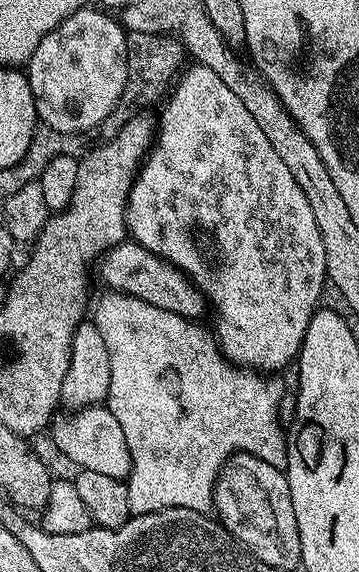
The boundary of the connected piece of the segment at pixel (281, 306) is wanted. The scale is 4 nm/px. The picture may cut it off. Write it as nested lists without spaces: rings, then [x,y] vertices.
[[[189,64],[189,65],[186,65],[186,66],[185,66],[185,67],[184,67],[184,69],[182,69],[182,70],[181,70],[181,71],[180,71],[180,74],[179,74],[179,77],[178,77],[178,78],[177,78],[177,79],[176,79],[176,82],[175,82],[175,85],[174,85],[174,86],[173,86],[173,87],[172,87],[172,90],[171,90],[171,93],[170,93],[170,94],[169,94],[169,95],[168,95],[168,97],[166,97],[166,98],[165,98],[165,99],[164,99],[164,102],[163,102],[163,105],[164,105],[164,104],[165,104],[165,107],[163,107],[163,108],[162,108],[162,110],[161,110],[161,118],[160,118],[160,114],[159,114],[159,121],[158,121],[158,122],[157,122],[157,123],[156,123],[156,126],[155,126],[155,141],[154,141],[154,143],[153,143],[153,145],[152,145],[152,146],[150,146],[150,147],[149,147],[149,152],[148,152],[148,154],[146,154],[146,155],[145,155],[145,157],[144,157],[144,159],[143,159],[143,161],[142,161],[142,163],[141,163],[141,169],[140,169],[140,170],[138,170],[138,172],[137,172],[137,177],[136,177],[136,178],[134,178],[134,179],[133,179],[133,186],[132,186],[132,188],[130,188],[130,190],[129,190],[129,203],[128,203],[128,204],[127,204],[127,208],[126,208],[126,209],[125,209],[125,228],[126,228],[126,231],[127,231],[127,234],[128,234],[128,237],[129,237],[129,238],[130,238],[130,239],[132,239],[132,241],[134,241],[134,242],[138,242],[138,243],[139,243],[139,245],[140,245],[140,246],[142,246],[142,247],[143,247],[143,248],[147,248],[147,249],[148,249],[148,250],[150,250],[150,252],[151,252],[151,253],[152,253],[152,254],[158,254],[158,256],[160,256],[160,257],[161,257],[161,258],[162,258],[162,259],[163,259],[163,260],[167,260],[167,261],[168,261],[168,262],[169,262],[169,263],[171,263],[171,265],[172,265],[172,266],[177,266],[177,267],[178,267],[178,268],[179,268],[179,269],[180,269],[180,270],[181,270],[181,271],[182,271],[182,272],[184,272],[184,273],[185,273],[185,275],[187,275],[187,276],[188,276],[188,278],[190,278],[190,280],[191,280],[191,281],[192,281],[192,282],[193,282],[193,283],[195,283],[195,285],[196,285],[196,286],[197,286],[197,289],[198,289],[198,290],[200,290],[200,291],[201,291],[201,293],[202,293],[202,294],[204,294],[204,295],[205,295],[205,297],[206,297],[206,299],[207,299],[207,302],[208,302],[208,305],[209,305],[209,306],[210,306],[210,307],[212,307],[212,309],[213,309],[213,306],[214,306],[214,308],[215,308],[215,309],[217,309],[217,319],[215,319],[215,320],[214,320],[214,322],[213,322],[213,326],[214,326],[214,327],[213,327],[213,326],[212,326],[212,329],[213,329],[213,330],[214,330],[214,331],[215,331],[215,341],[216,341],[216,343],[217,343],[217,345],[218,345],[218,347],[219,347],[219,349],[220,349],[220,351],[221,351],[221,353],[222,353],[222,355],[224,355],[224,357],[226,357],[226,358],[228,358],[228,359],[229,359],[229,361],[230,361],[230,362],[232,362],[232,363],[234,363],[234,364],[236,364],[236,365],[238,365],[238,366],[240,366],[240,367],[242,367],[242,368],[248,368],[248,369],[250,369],[250,370],[252,370],[252,371],[254,371],[254,372],[277,372],[277,371],[273,371],[273,370],[281,370],[281,369],[283,369],[283,368],[284,368],[284,366],[285,366],[285,365],[287,365],[287,364],[288,364],[288,362],[289,362],[289,365],[290,365],[290,363],[292,363],[292,362],[293,362],[293,361],[294,361],[294,359],[296,359],[296,357],[297,357],[297,355],[298,355],[298,354],[300,354],[300,352],[301,352],[301,345],[302,345],[302,344],[303,344],[303,336],[304,336],[304,335],[305,335],[305,333],[306,333],[306,332],[307,332],[307,324],[308,324],[308,323],[309,323],[309,321],[310,321],[310,320],[311,320],[311,316],[312,316],[312,315],[313,315],[313,314],[314,314],[314,312],[315,312],[315,311],[317,311],[317,309],[318,309],[318,308],[319,308],[319,303],[320,303],[320,302],[317,302],[317,301],[319,301],[319,300],[320,300],[320,298],[321,298],[321,289],[323,289],[323,288],[324,288],[324,286],[327,286],[327,275],[326,275],[326,273],[325,273],[325,253],[324,253],[324,252],[323,252],[323,236],[319,236],[319,227],[317,227],[317,225],[316,225],[316,224],[315,224],[315,216],[314,216],[314,215],[313,215],[313,213],[312,213],[312,212],[311,212],[311,204],[307,204],[307,196],[303,196],[303,188],[299,188],[299,183],[298,183],[298,182],[296,182],[296,180],[295,180],[295,176],[291,176],[291,172],[290,172],[290,171],[289,171],[289,169],[288,169],[288,168],[286,168],[286,166],[284,166],[284,165],[283,165],[283,159],[282,159],[282,158],[281,158],[281,157],[280,157],[280,156],[279,156],[279,155],[278,155],[278,154],[276,154],[276,152],[275,152],[275,148],[271,148],[271,144],[270,144],[270,142],[268,142],[268,140],[267,140],[267,135],[265,135],[265,133],[263,133],[263,128],[259,128],[259,124],[255,124],[255,116],[251,116],[251,112],[247,112],[247,108],[246,108],[246,107],[245,107],[245,105],[244,105],[244,104],[243,104],[243,100],[239,100],[239,96],[235,96],[235,92],[231,92],[231,88],[227,88],[227,84],[223,84],[223,80],[219,80],[219,76],[215,76],[215,72],[211,72],[211,68],[207,68],[207,67],[206,67],[206,66],[202,66],[202,65],[200,65],[200,64]]]

